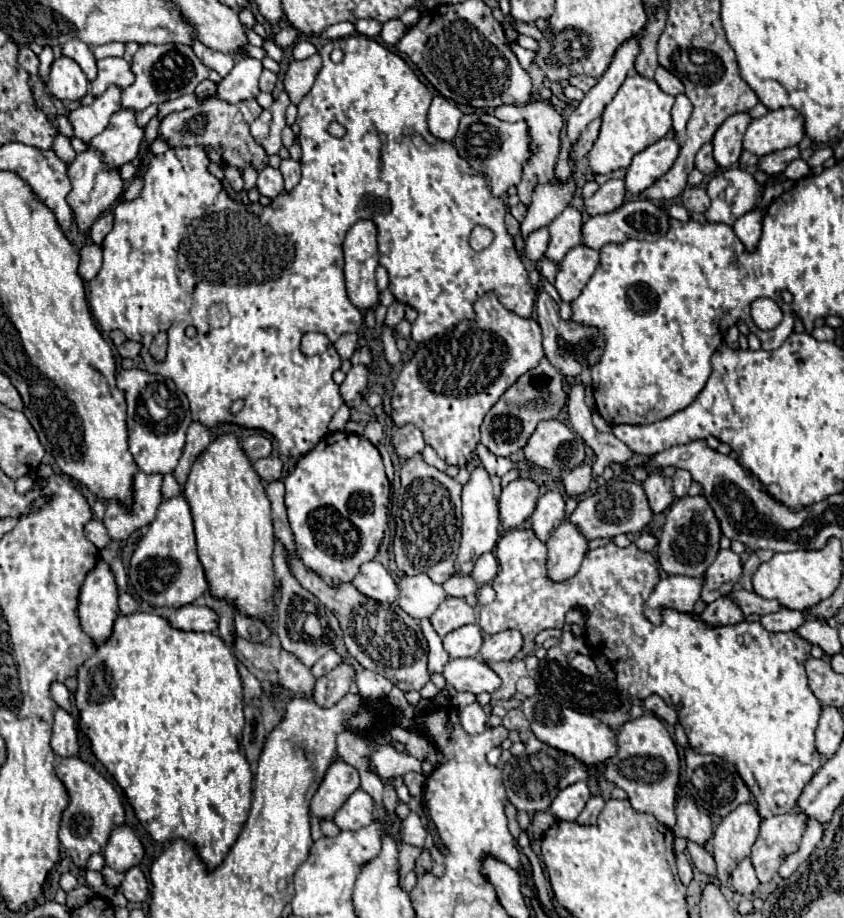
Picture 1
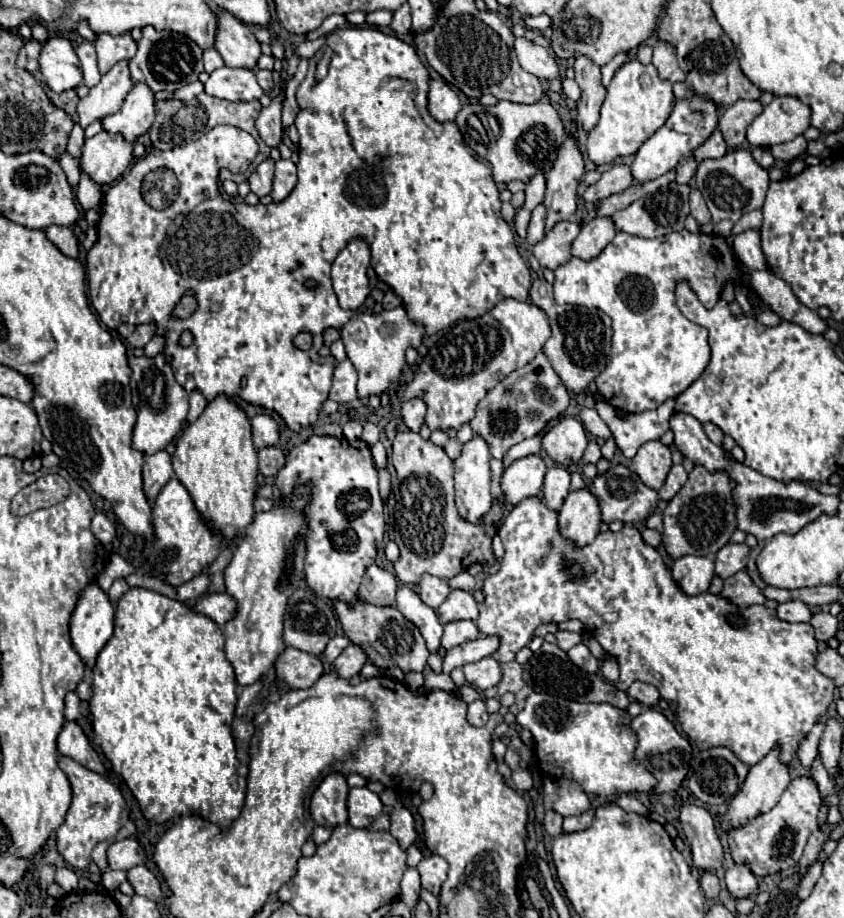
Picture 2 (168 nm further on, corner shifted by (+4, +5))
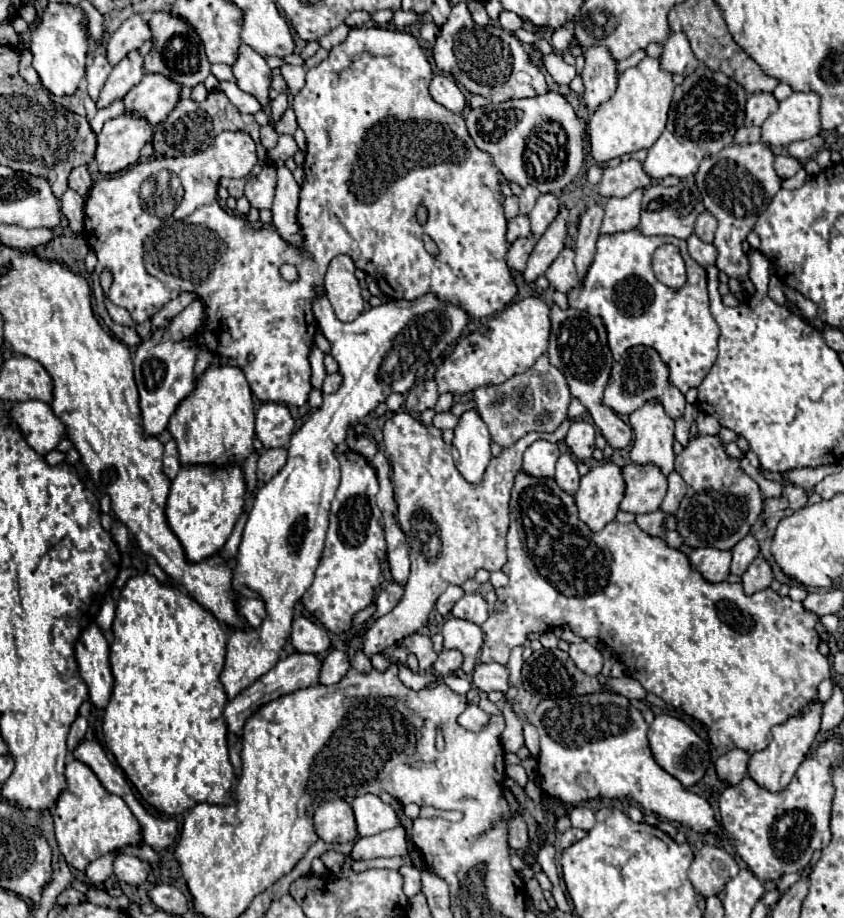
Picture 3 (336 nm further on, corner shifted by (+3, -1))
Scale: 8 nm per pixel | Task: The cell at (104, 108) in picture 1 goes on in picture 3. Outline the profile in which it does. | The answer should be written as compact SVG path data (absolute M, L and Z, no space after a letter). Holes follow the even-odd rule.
M137 51L129 53L119 65L113 67L111 75L107 77L107 83L97 101L97 109L105 109L115 99L123 99L129 93L129 89L143 79L143 75L145 75L143 57Z

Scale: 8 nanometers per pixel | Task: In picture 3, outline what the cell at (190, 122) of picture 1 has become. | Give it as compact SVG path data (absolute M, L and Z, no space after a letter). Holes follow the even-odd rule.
M213 91L213 93L209 93L207 99L201 101L201 103L195 103L195 101L191 101L191 99L183 99L183 101L179 101L179 103L175 105L175 109L169 113L169 117L167 117L165 121L161 121L161 123L155 127L153 147L155 147L155 151L161 153L161 155L167 155L167 157L181 157L181 155L189 155L189 153L197 153L197 151L201 151L201 149L205 149L205 147L209 145L209 141L211 141L217 133L221 133L221 131L245 131L245 133L249 133L249 135L253 137L253 141L257 143L257 159L259 159L259 161L257 161L257 165L253 167L253 171L249 173L249 176L243 177L243 179L221 179L219 181L219 185L225 187L225 189L229 191L231 197L239 199L239 197L243 195L243 187L245 187L248 177L257 175L257 173L267 165L267 149L265 149L265 147L261 145L261 141L259 141L259 125L255 123L253 115L241 113L237 107L233 107L233 105L229 103L229 99L227 99L221 91Z

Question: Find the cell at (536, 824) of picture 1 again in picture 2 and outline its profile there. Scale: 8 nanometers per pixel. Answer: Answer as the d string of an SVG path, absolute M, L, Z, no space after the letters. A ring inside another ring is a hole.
M548 809L546 815L544 815L544 819L542 819L542 825L544 825L544 829L546 829L552 837L558 837L558 835L562 833L563 819L564 817L562 817L560 813Z

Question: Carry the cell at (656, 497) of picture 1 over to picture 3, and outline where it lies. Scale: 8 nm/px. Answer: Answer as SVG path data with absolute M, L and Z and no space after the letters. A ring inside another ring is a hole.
M649 401L629 415L629 425L635 431L631 461L635 465L657 465L667 477L674 471L673 419L663 411L663 405Z

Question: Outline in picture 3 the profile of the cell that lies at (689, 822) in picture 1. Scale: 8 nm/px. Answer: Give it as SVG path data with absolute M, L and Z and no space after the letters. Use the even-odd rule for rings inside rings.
M705 845L693 859L689 867L689 881L695 891L703 897L717 895L729 879L737 875L739 867L725 849L717 849L715 845Z

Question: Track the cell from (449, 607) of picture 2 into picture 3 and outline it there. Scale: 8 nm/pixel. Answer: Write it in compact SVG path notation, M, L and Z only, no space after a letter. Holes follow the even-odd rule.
M471 593L471 595L463 595L451 609L451 615L457 619L467 619L475 625L483 625L489 617L487 611L487 601L483 599L483 595L479 593Z

